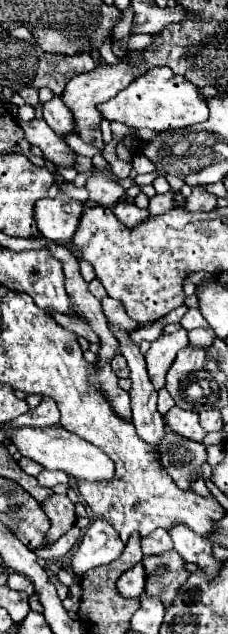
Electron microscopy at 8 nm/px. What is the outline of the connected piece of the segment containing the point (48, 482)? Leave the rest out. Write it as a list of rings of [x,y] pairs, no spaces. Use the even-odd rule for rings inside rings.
[[[42,469],[42,473],[38,473],[38,483],[42,485],[42,487],[56,487],[58,483],[68,483],[70,481],[70,477],[66,475],[66,473],[62,473],[62,471],[46,471],[46,469]]]

